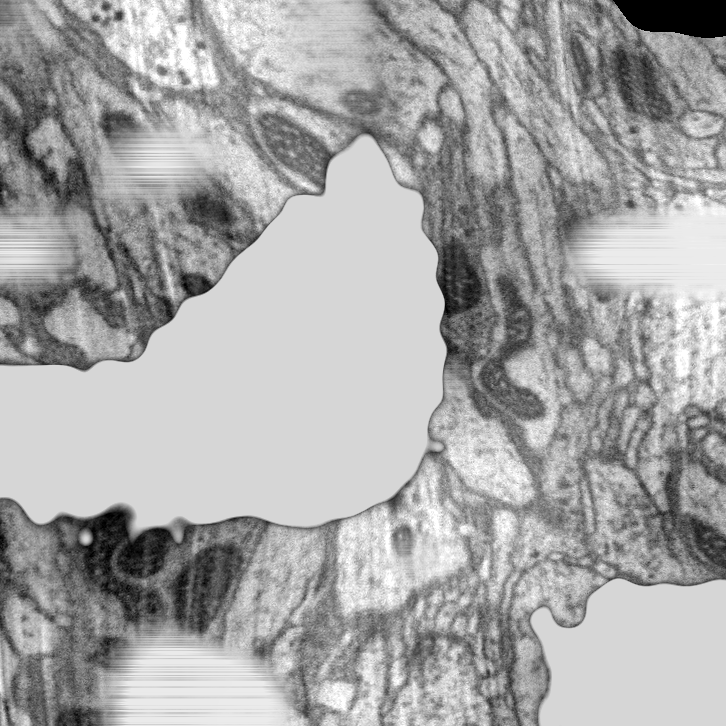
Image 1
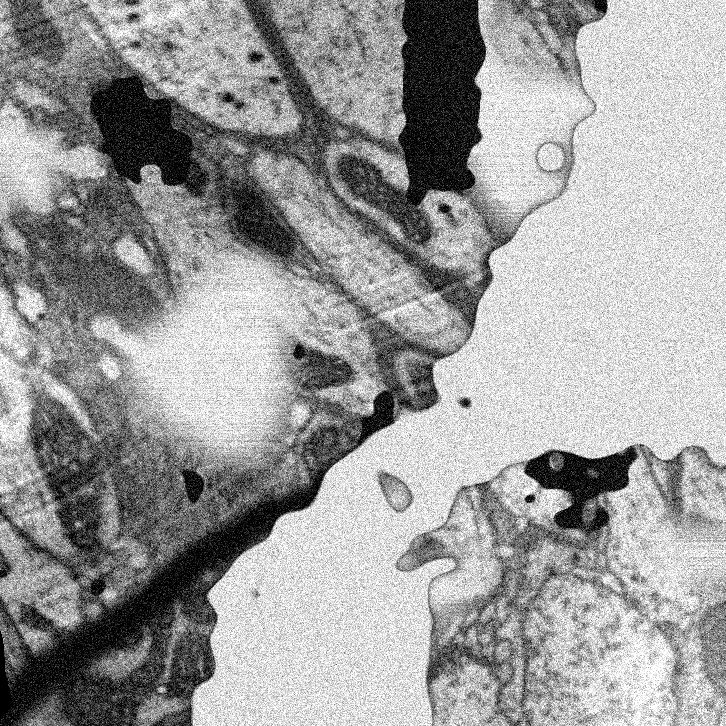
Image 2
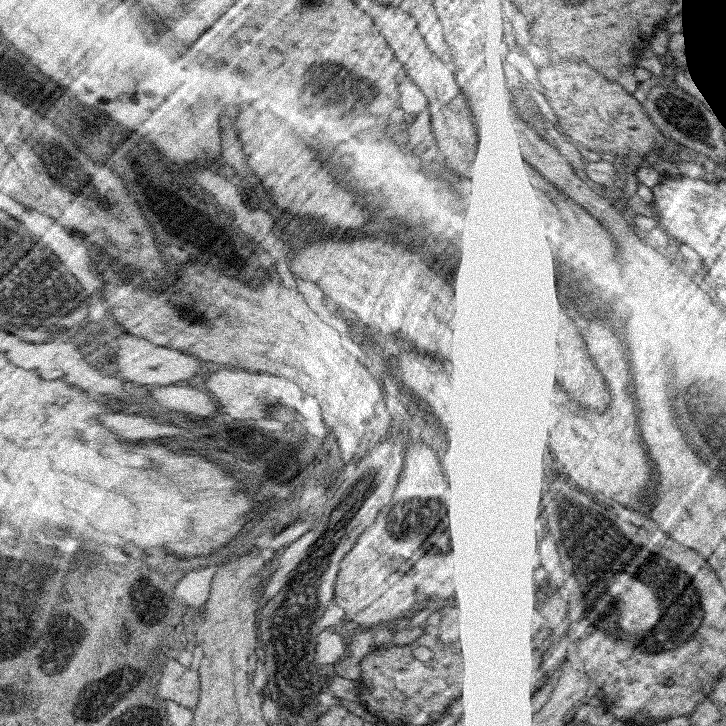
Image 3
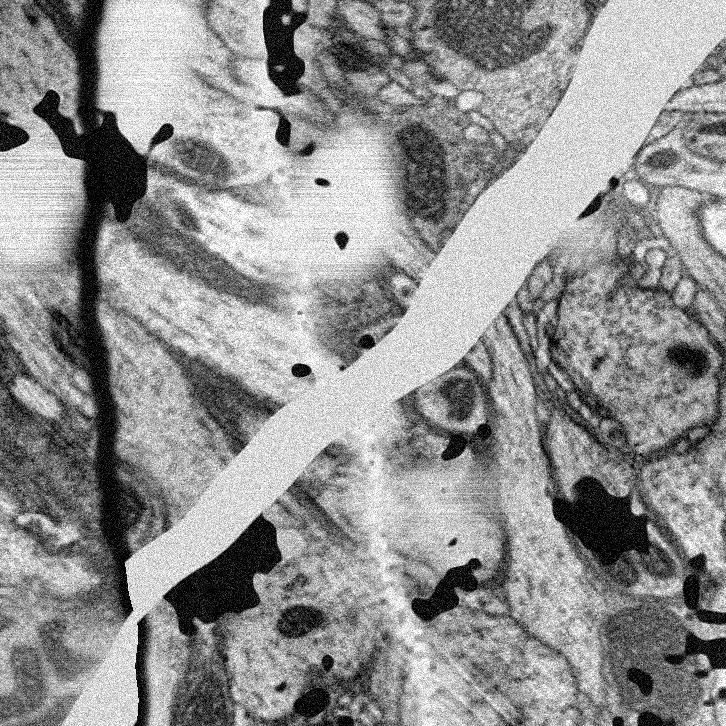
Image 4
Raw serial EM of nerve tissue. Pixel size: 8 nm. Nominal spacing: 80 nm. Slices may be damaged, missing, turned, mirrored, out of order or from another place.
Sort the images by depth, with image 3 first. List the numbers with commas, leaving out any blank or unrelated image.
3, 4, 2, 1

